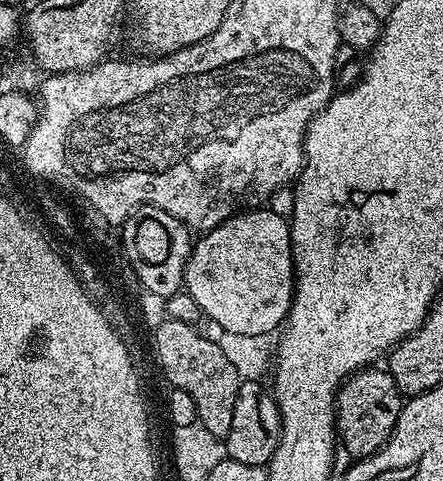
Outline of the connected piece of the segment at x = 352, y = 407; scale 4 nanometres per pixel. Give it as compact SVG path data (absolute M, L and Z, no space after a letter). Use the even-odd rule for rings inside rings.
M368 367L360 369L359 372L351 374L339 387L335 394L335 427L338 440L341 442L341 449L351 456L351 459L362 459L372 457L378 450L387 444L391 438L391 432L397 427L397 419L401 415L405 404L404 394L399 392L393 375L383 367Z

